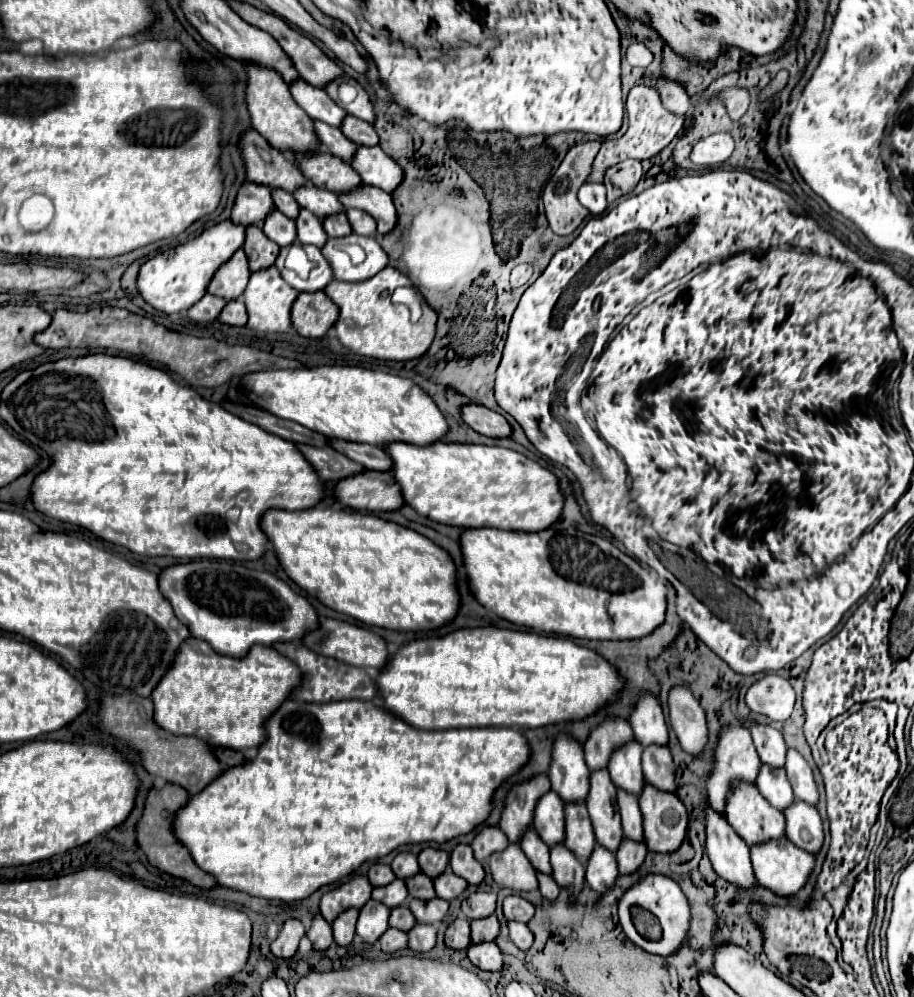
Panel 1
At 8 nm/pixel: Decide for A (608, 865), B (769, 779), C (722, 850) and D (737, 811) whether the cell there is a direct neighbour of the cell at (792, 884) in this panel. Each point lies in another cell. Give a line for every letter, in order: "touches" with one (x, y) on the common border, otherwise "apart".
A: apart
B: apart
C: touches (751, 865)
D: touches (767, 841)

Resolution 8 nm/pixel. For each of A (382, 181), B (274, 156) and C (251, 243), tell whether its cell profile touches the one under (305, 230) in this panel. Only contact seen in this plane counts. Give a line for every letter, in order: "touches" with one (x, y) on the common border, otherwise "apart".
A: apart
B: apart
C: apart

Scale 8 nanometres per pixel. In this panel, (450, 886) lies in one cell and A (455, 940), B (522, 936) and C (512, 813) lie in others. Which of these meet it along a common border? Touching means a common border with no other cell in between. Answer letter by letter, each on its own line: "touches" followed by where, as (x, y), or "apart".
A: apart
B: apart
C: apart

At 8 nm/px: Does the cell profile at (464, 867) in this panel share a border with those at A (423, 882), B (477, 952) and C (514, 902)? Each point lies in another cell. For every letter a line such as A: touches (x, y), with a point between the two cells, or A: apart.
A: apart
B: apart
C: apart

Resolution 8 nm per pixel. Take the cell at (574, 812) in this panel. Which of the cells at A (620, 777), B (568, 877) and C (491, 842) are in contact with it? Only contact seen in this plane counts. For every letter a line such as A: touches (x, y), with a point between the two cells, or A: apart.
A: apart
B: touches (573, 852)
C: apart

